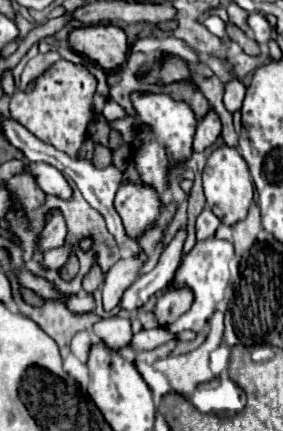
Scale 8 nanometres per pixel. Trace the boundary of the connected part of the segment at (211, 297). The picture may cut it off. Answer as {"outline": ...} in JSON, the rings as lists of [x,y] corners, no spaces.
{"outline":[[[207,238],[207,240],[197,240],[193,250],[185,254],[183,264],[177,268],[173,280],[159,290],[157,294],[165,294],[171,288],[189,288],[193,294],[193,302],[191,308],[175,322],[175,332],[183,332],[183,330],[193,330],[193,332],[201,332],[205,322],[215,314],[215,306],[217,302],[223,300],[225,296],[225,288],[229,282],[229,262],[233,258],[233,244],[229,240],[219,240],[219,238]]]}

